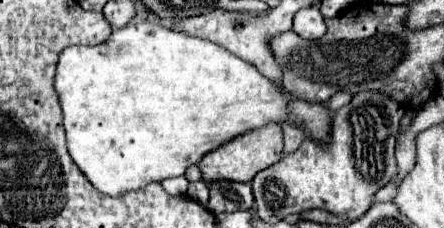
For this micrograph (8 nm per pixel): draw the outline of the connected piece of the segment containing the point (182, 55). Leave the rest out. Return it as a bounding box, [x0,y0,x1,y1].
[55,23,331,197]

